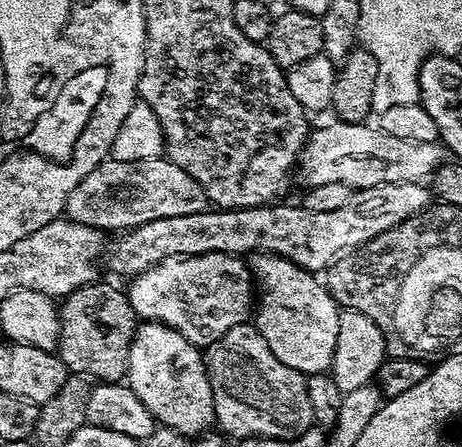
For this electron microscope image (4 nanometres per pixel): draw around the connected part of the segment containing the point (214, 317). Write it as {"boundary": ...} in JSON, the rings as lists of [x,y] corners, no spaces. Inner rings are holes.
{"boundary":[[[220,252],[188,254],[185,258],[166,258],[160,264],[133,275],[129,282],[130,303],[139,319],[164,324],[180,332],[180,336],[184,336],[193,346],[199,348],[211,346],[213,342],[220,340],[220,336],[224,336],[228,328],[243,325],[251,317],[252,299],[256,294],[249,265],[239,255]]]}

